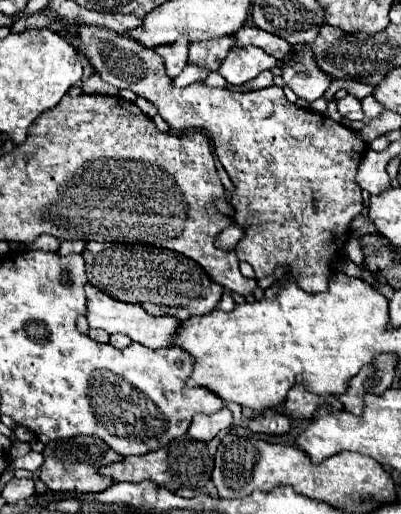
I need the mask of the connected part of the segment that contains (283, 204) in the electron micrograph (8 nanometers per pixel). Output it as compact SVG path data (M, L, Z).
M77 28L77 34L81 52L105 82L117 88L129 88L137 96L153 102L173 130L207 130L213 138L215 154L235 184L235 192L227 192L229 202L235 208L235 222L237 226L245 226L245 236L235 246L235 252L239 260L253 266L255 278L261 280L273 276L277 268L283 268L283 280L295 280L305 292L325 292L329 288L329 278L335 272L335 260L343 258L343 246L351 236L351 222L363 212L361 188L355 180L359 164L367 152L361 132L351 130L325 114L291 104L279 86L255 92L229 92L227 88L209 88L203 82L197 82L187 88L177 88L165 74L165 66L155 50L141 48L135 40L129 40L129 36L103 28Z

